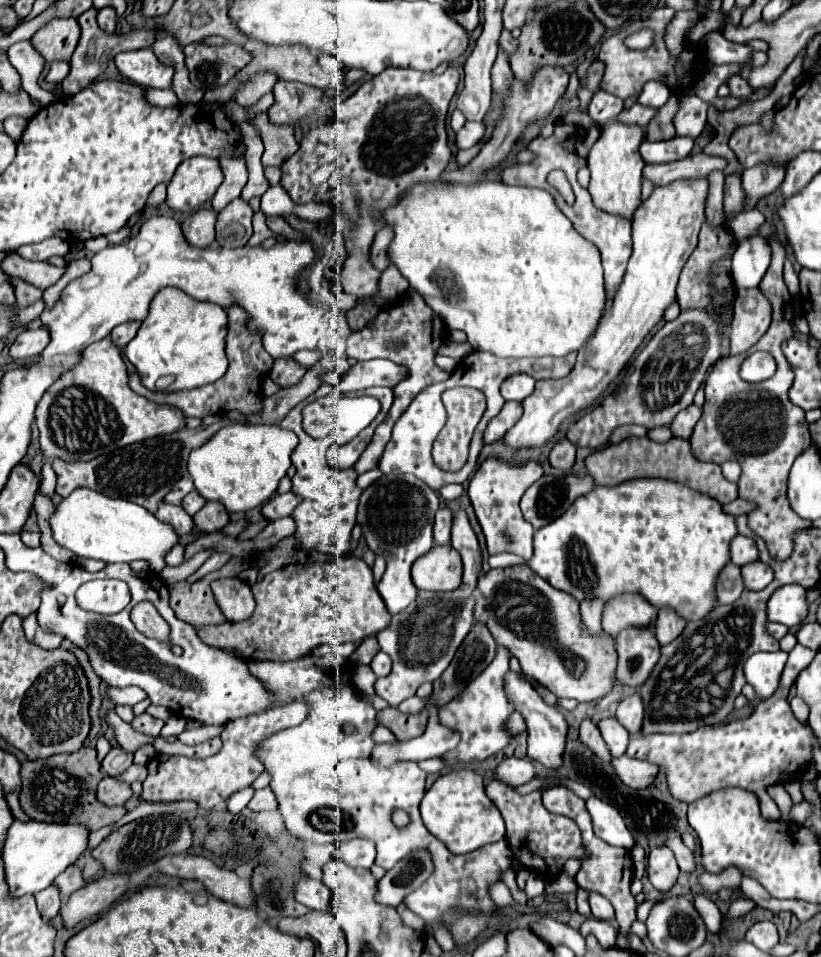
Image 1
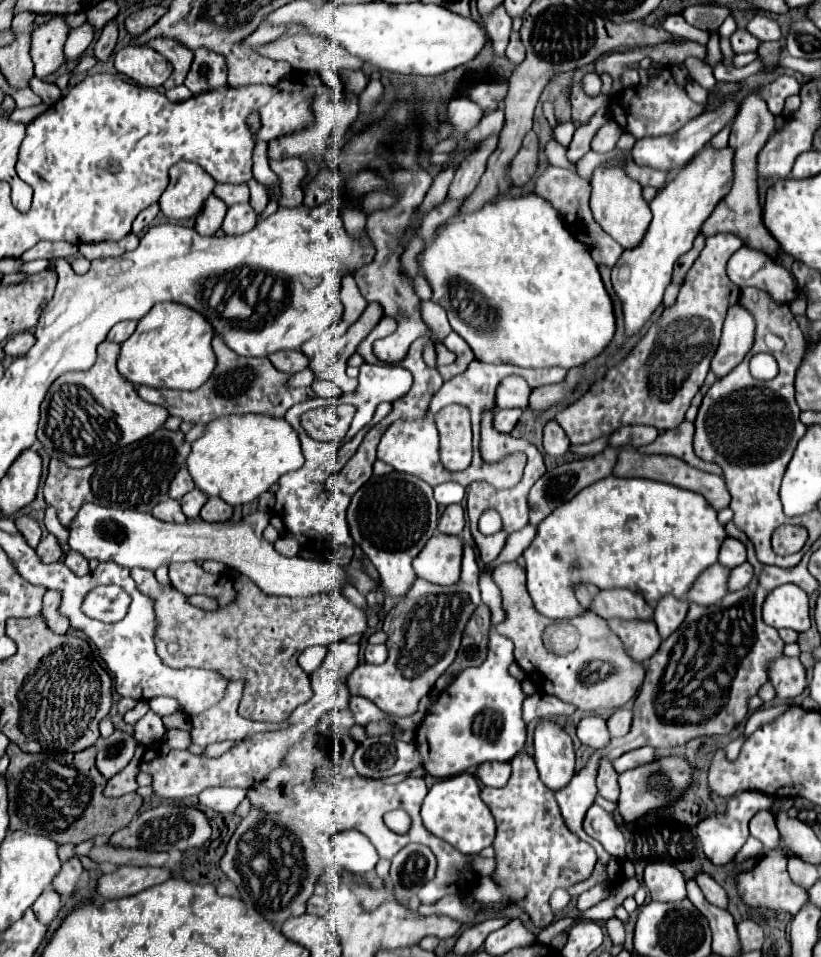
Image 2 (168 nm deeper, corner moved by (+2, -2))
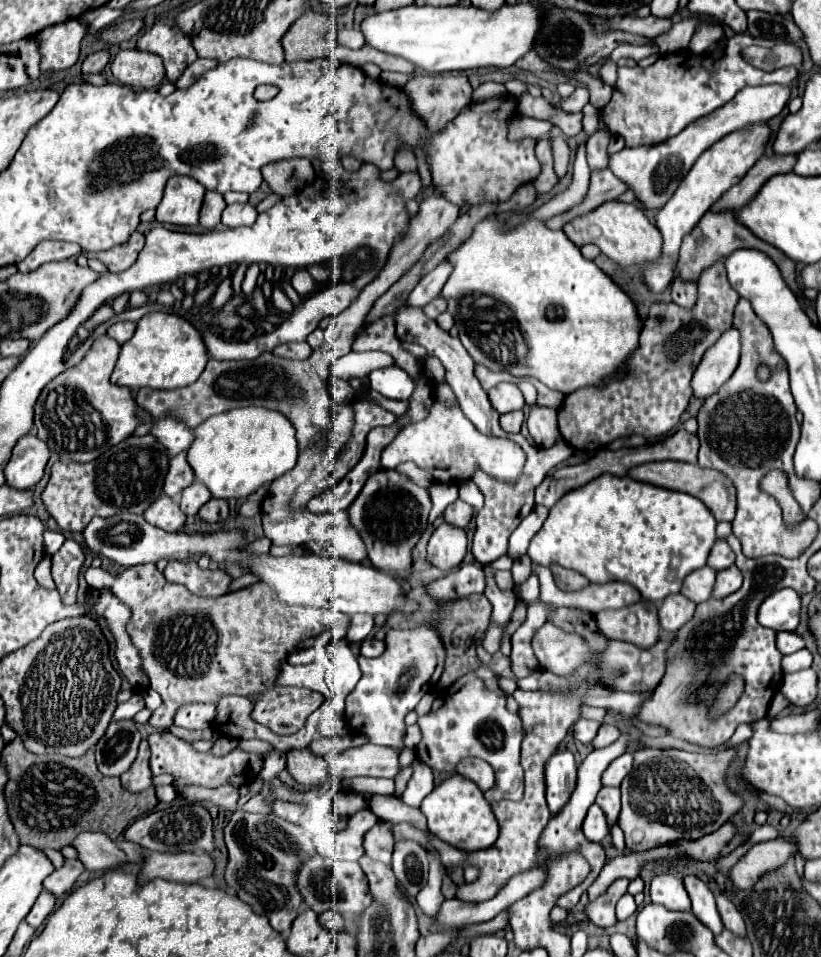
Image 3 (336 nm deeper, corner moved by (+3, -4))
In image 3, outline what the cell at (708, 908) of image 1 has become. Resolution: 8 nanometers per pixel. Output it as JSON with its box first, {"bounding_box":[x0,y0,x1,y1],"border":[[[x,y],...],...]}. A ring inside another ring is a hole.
{"bounding_box":[683,874,723,934],"border":[[[693,874],[685,876],[683,882],[685,882],[685,888],[689,892],[689,898],[693,904],[693,914],[697,916],[697,920],[701,920],[701,924],[705,924],[713,934],[719,934],[723,930],[723,922],[721,922],[721,916],[717,912],[715,896],[709,890],[709,886]]]}

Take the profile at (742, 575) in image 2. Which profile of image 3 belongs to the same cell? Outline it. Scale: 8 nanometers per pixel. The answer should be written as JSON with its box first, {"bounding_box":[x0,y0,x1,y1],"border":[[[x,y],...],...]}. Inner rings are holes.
{"bounding_box":[713,566,743,598],"border":[[[731,566],[731,568],[725,568],[725,570],[717,572],[713,598],[725,598],[725,596],[737,592],[741,588],[741,582],[743,582],[743,576],[741,576],[737,566]]]}

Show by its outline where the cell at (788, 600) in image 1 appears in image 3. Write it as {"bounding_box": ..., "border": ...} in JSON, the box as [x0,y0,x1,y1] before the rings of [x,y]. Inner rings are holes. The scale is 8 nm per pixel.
{"bounding_box":[759,588,801,632],"border":[[[783,588],[767,596],[767,600],[759,608],[759,624],[765,628],[771,628],[775,632],[779,630],[795,630],[799,624],[799,612],[801,612],[801,600],[799,594],[793,588]]]}

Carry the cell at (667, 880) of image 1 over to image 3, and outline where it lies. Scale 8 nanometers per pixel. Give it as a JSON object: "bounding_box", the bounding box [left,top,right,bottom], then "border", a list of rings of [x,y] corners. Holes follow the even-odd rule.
{"bounding_box":[651,874,691,910],"border":[[[657,874],[651,880],[651,900],[655,904],[661,904],[669,910],[691,910],[691,900],[687,896],[687,890],[683,886],[683,880],[679,880],[673,874]]]}

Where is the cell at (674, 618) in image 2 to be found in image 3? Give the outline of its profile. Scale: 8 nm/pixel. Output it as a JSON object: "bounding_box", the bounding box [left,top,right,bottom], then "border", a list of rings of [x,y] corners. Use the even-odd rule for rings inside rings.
{"bounding_box":[659,594,695,634],"border":[[[683,594],[667,596],[659,604],[659,622],[661,622],[661,628],[665,632],[675,634],[681,626],[685,626],[693,618],[693,612],[695,612],[695,604],[689,598],[685,598]]]}

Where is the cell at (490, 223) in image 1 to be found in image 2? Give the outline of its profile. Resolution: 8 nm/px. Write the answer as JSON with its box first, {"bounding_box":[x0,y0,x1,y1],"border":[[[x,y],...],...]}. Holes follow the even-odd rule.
{"bounding_box":[418,194,616,370],"border":[[[536,194],[528,196],[498,196],[492,202],[486,202],[480,210],[466,212],[466,214],[456,214],[448,218],[444,224],[438,226],[436,236],[432,244],[426,244],[424,250],[418,254],[418,264],[422,270],[422,276],[428,280],[432,288],[432,302],[440,304],[448,312],[448,320],[454,332],[458,332],[468,346],[472,348],[474,356],[482,362],[492,362],[492,364],[516,364],[522,368],[546,368],[546,366],[562,366],[566,370],[586,364],[588,360],[596,358],[606,344],[612,340],[614,330],[616,330],[616,320],[614,320],[614,310],[612,310],[612,300],[600,280],[600,272],[596,262],[592,260],[590,252],[586,250],[584,244],[574,240],[574,236],[566,230],[566,224],[562,216],[552,208],[550,202]]]}

